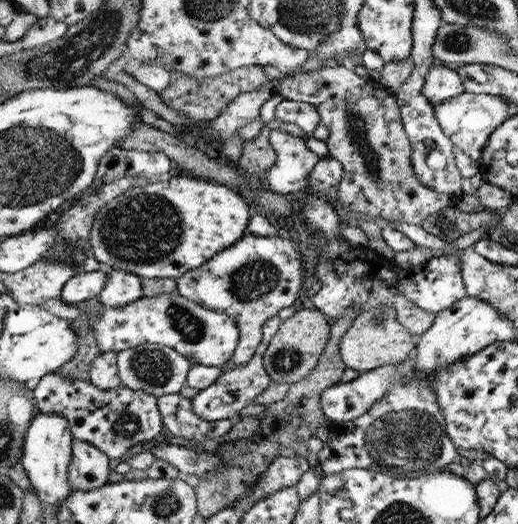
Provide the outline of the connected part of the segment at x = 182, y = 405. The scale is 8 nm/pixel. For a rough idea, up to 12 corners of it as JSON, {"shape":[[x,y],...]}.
{"shape":[[179,392],[158,398],[162,425],[175,437],[205,441],[232,429],[198,417]]}

